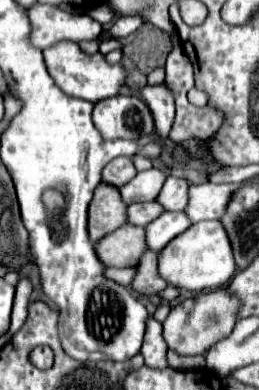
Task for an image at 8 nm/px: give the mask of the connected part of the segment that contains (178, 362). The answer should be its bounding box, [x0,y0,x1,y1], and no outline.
[168,350,206,370]

